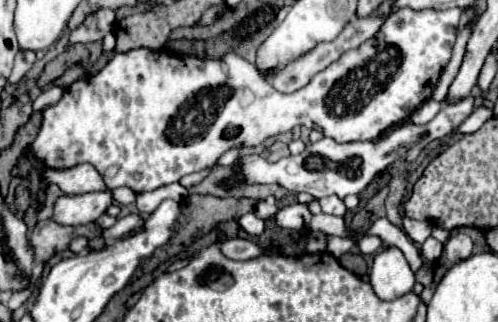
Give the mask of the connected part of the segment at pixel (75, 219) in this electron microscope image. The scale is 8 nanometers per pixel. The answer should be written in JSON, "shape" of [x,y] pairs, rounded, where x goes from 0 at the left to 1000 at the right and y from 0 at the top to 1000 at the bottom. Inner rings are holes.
{"shape":[[[181,596],[157,609],[124,609],[108,627],[104,683],[124,702],[161,702],[193,689],[225,634],[221,596]]]}

